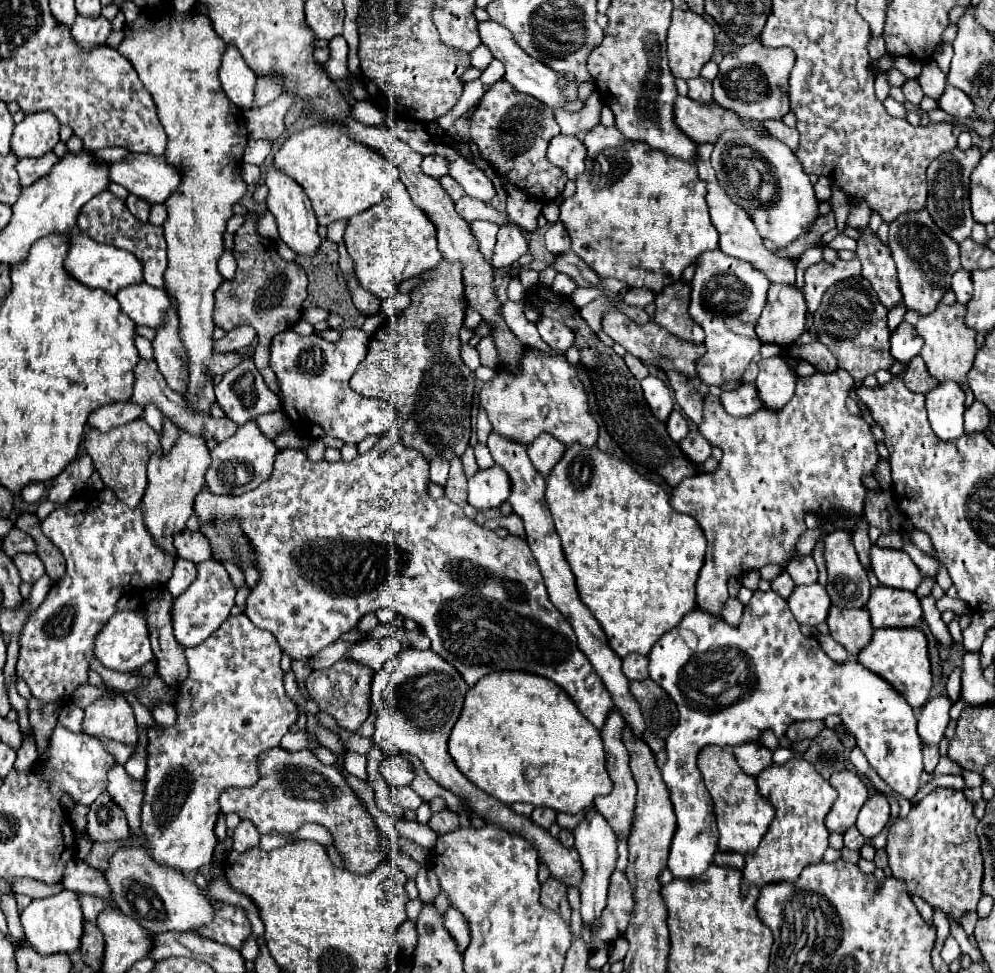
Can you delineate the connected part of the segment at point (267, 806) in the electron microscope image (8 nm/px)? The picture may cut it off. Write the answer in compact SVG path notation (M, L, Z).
M278 746L265 750L259 754L259 780L251 788L223 790L219 804L225 814L237 812L241 818L249 818L257 826L263 834L259 848L265 852L283 848L295 840L315 840L323 846L335 844L347 862L347 870L357 874L371 872L383 860L373 818L363 810L345 778L333 766L325 766L310 749L288 752Z

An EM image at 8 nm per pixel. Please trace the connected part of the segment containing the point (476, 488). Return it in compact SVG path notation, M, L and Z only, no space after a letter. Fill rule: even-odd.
M493 466L489 470L479 470L473 478L469 478L469 504L483 508L497 508L507 502L511 496L511 480L509 474Z

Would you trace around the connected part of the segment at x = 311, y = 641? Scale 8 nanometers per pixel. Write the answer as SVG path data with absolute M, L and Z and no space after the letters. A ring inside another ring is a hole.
M393 422L393 426L379 436L379 442L365 454L359 454L351 462L328 462L319 460L319 462L311 462L307 458L303 450L279 450L277 460L275 460L275 468L273 474L267 482L263 482L261 486L257 486L251 492L245 492L241 496L215 496L209 490L203 490L197 498L195 498L195 514L199 516L199 522L211 522L211 520L223 520L223 518L231 518L231 516L241 516L241 526L243 532L247 534L247 538L251 538L251 544L255 546L255 554L259 554L259 564L257 568L261 570L261 580L259 584L253 588L246 600L246 608L244 613L249 617L251 622L263 630L269 630L277 642L281 644L281 648L291 654L291 658L311 658L311 654L319 652L321 648L333 644L343 632L353 630L357 626L357 622L361 620L361 616L365 616L367 612L377 612L381 608L391 608L399 614L403 614L405 618L411 618L419 624L419 628L431 638L431 650L437 652L441 658L445 658L447 662L451 662L461 676L465 678L465 682L469 686L473 686L479 678L483 678L485 674L491 674L495 670L525 670L531 674L539 674L545 676L553 682L557 682L569 696L571 700L577 704L577 708L583 712L583 716L597 728L603 728L611 710L615 708L613 698L609 694L609 690L605 688L605 684L601 682L601 678L595 674L595 668L591 666L591 662L587 660L587 656L579 650L577 646L577 636L571 628L571 624L561 616L561 612L551 604L541 570L537 566L537 560L529 548L529 544L517 536L507 536L507 538L497 538L495 532L477 526L473 520L469 520L465 516L465 512L453 504L447 498L433 498L427 490L429 486L429 462L425 460L425 456L419 450L407 448L401 442L401 432L399 426ZM545 606L547 610L541 612L539 608Z

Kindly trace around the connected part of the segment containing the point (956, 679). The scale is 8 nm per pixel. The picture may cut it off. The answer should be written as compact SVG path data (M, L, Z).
M955 668L947 680L947 696L957 702L959 696L961 696L961 674L963 674L963 668Z

